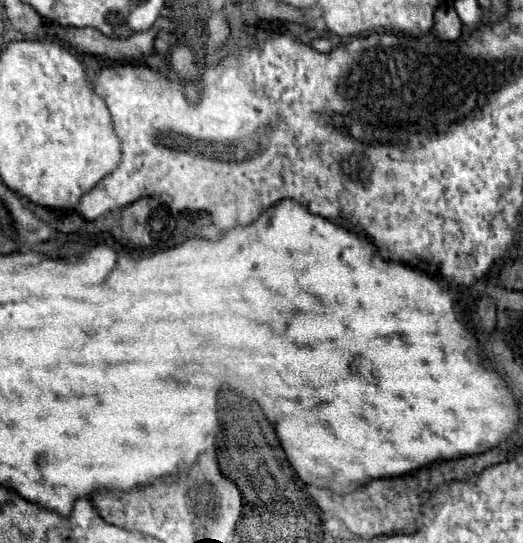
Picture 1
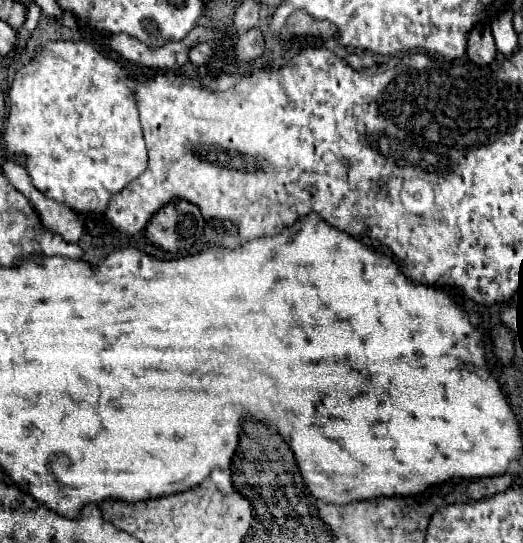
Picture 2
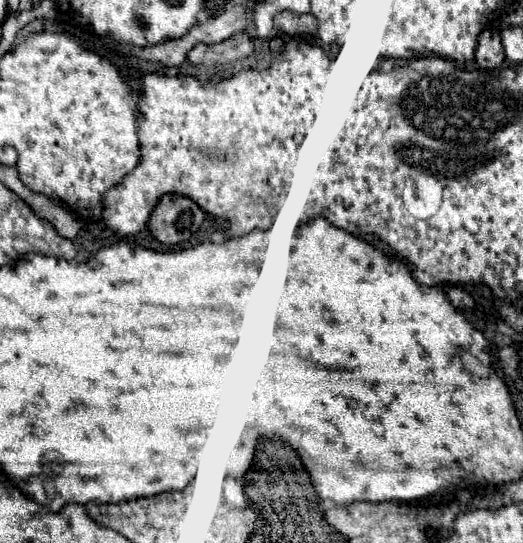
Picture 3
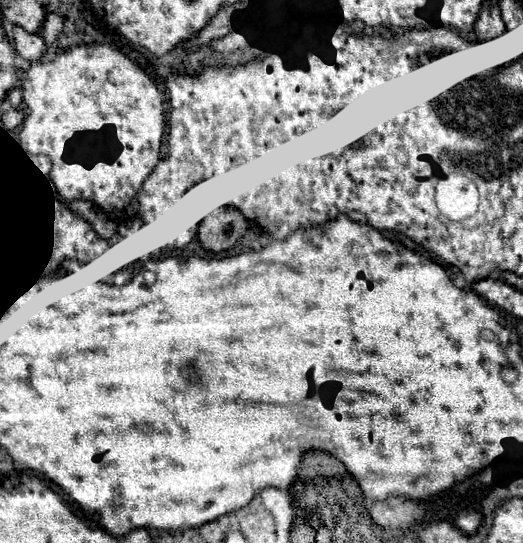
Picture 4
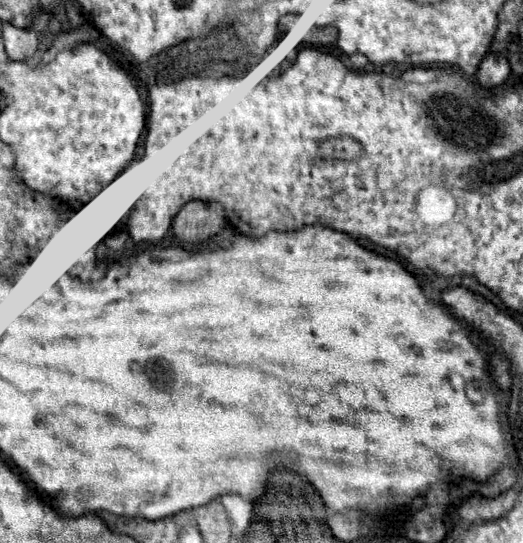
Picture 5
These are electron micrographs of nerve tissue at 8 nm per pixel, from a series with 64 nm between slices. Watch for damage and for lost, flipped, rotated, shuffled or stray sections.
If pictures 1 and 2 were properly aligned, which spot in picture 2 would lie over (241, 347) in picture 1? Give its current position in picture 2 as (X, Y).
(259, 360)

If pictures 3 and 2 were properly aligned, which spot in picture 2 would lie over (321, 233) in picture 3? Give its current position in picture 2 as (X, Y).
(313, 230)

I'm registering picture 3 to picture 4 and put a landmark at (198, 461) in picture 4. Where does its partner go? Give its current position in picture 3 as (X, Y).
(135, 441)

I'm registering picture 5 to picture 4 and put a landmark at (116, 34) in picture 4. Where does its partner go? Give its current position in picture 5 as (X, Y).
(101, 35)

